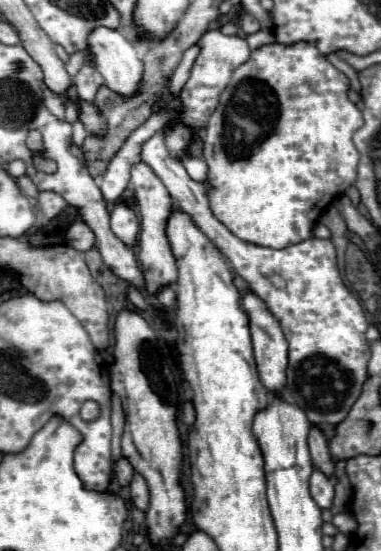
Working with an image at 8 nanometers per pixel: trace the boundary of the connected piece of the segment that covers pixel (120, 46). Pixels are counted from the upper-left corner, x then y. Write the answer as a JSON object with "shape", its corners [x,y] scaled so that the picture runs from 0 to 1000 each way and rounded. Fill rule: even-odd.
{"shape":[[[249,49],[234,60],[228,71],[228,100],[239,100],[239,114],[249,118],[249,125],[270,136],[276,154],[286,162],[297,162],[312,172],[354,172],[370,136],[375,136],[375,114],[360,103],[354,82],[344,74],[333,74],[312,53],[286,53],[286,49]]]}

